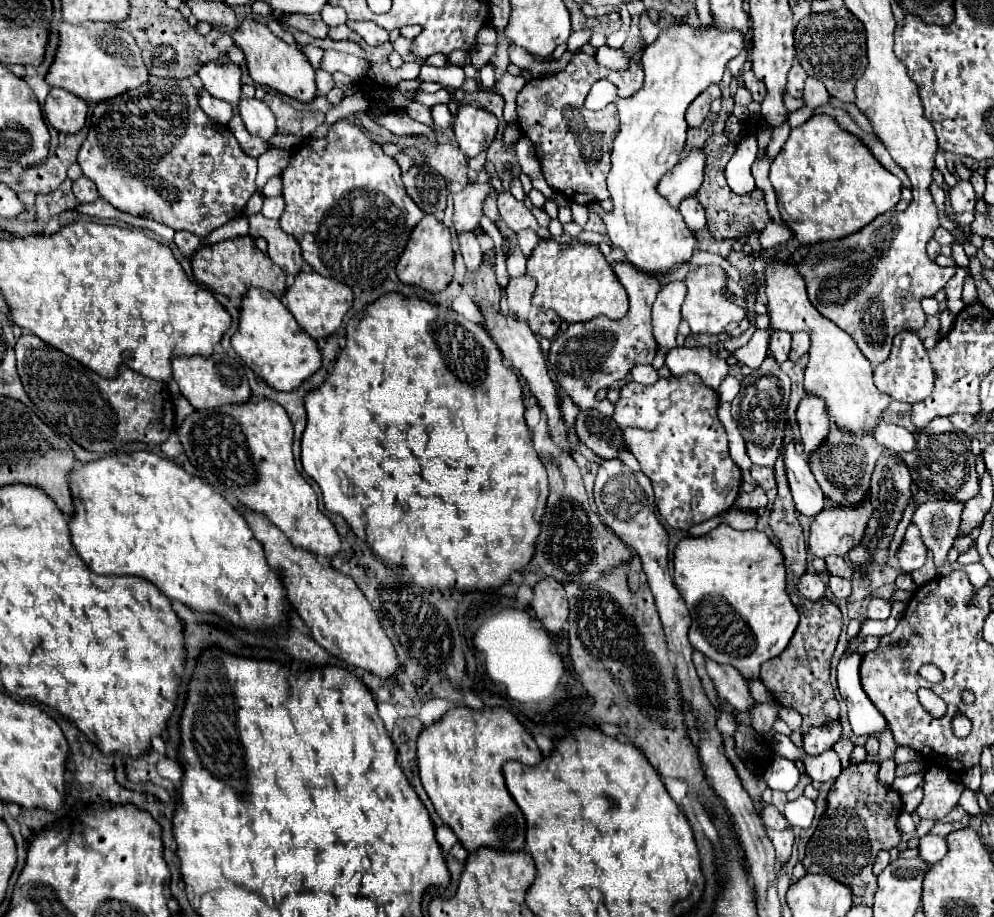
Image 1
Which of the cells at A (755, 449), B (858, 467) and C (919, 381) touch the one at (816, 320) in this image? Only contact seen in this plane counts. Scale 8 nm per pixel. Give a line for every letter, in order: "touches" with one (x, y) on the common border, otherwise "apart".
A: touches (760, 363)
B: touches (848, 432)
C: touches (877, 386)

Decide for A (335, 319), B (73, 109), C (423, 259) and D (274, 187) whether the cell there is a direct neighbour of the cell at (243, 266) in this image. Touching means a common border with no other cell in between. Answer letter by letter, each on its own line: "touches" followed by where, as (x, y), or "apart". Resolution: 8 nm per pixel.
A: touches (286, 289)
B: apart
C: apart
D: apart

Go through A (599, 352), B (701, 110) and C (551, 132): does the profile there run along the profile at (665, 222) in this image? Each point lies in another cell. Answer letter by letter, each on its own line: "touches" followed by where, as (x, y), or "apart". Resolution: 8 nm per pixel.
A: touches (640, 270)
B: touches (694, 100)
C: touches (607, 174)

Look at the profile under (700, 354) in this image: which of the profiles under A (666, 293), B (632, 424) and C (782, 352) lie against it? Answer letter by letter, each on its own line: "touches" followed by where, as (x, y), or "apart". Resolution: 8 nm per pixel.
A: touches (666, 353)
B: touches (696, 376)
C: apart

